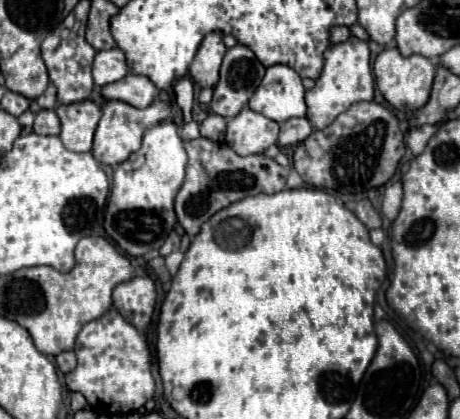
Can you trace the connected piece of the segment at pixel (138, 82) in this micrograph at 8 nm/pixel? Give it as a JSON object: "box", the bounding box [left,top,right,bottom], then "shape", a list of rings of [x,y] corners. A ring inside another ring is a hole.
{"box":[99,73,159,107],"shape":[[[129,73],[125,79],[109,83],[107,87],[99,87],[99,93],[105,99],[119,99],[125,103],[131,103],[133,107],[147,107],[153,103],[153,99],[157,97],[159,89],[141,75],[133,75]]]}

